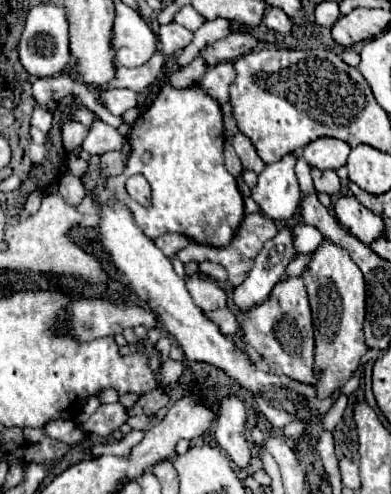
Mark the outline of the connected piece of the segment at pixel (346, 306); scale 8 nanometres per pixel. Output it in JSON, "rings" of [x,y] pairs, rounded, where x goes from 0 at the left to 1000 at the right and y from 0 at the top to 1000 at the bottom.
{"rings":[[[826,486],[811,506],[795,514],[795,526],[770,555],[785,587],[785,603],[795,615],[795,636],[801,636],[801,668],[806,668],[806,745],[821,749],[821,769],[806,777],[816,781],[816,798],[826,806],[836,798],[852,798],[867,789],[887,765],[918,745],[918,725],[939,713],[939,700],[928,692],[928,644],[934,644],[934,567],[918,547],[918,538],[898,526],[882,502],[852,494],[847,486]]]}

